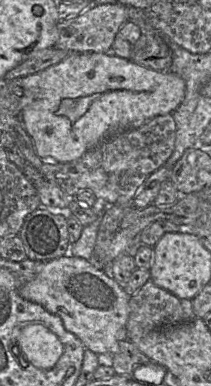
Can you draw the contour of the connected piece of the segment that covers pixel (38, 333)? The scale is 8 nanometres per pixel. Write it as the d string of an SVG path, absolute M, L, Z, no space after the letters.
M32 323L22 327L18 350L35 367L51 369L62 356L64 347L48 328L39 323Z

